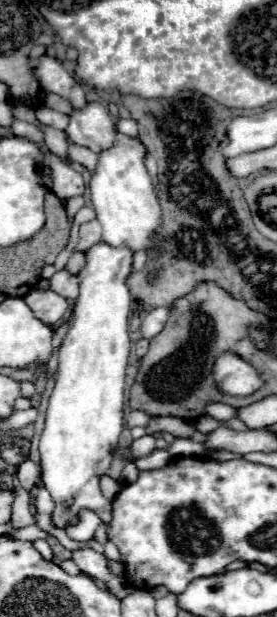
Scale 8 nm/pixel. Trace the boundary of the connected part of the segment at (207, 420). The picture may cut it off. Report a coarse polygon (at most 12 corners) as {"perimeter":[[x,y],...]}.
{"perimeter":[[201,416],[195,428],[203,434],[213,432],[221,422],[211,416]]}

